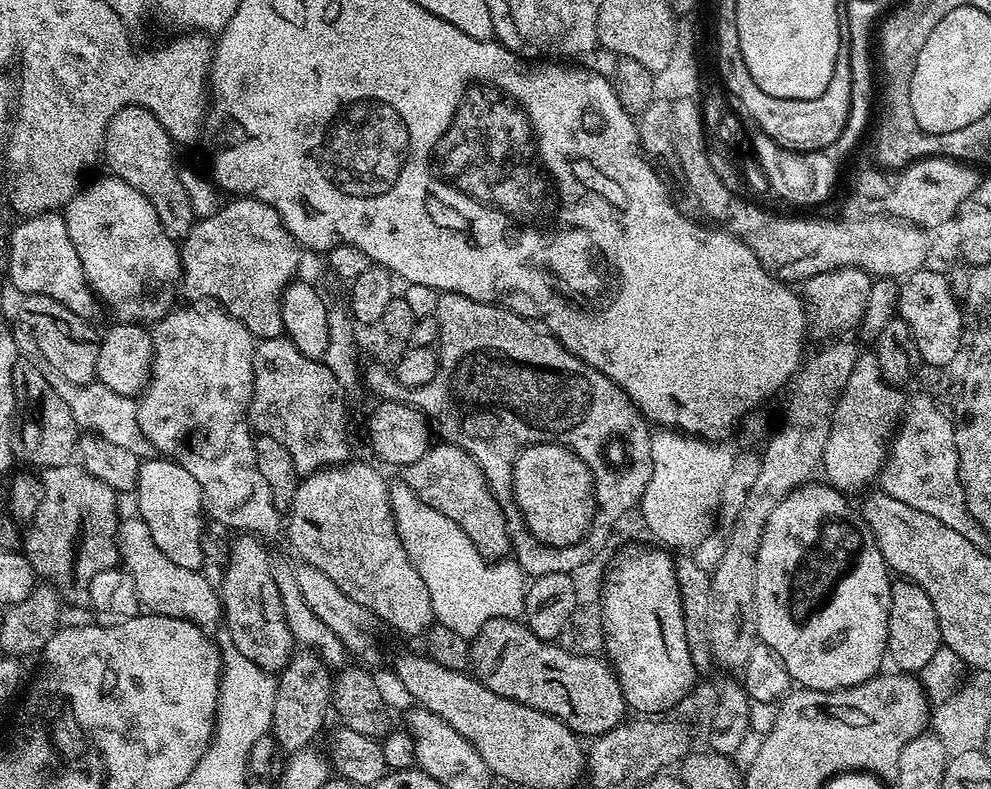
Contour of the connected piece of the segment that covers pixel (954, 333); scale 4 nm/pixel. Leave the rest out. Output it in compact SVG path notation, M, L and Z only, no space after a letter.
M923 266L922 268L918 269L914 273L910 273L908 276L903 277L902 283L900 284L900 306L898 309L898 316L899 319L906 321L912 330L912 337L916 340L916 345L918 346L918 350L920 351L920 358L921 361L929 368L944 368L946 366L946 362L959 357L962 352L962 348L960 351L960 339L964 336L964 312L960 309L962 307L961 301L958 299L958 296L952 293L952 284L948 281L949 277L945 275L945 273L938 272L935 269L929 266Z

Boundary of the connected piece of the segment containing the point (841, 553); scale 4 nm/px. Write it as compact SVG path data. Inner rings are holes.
M807 482L800 488L794 489L785 500L778 502L778 506L774 506L774 514L770 514L766 522L766 530L762 534L756 559L756 635L759 643L774 650L774 654L786 666L786 670L799 687L833 692L839 688L858 686L881 671L880 663L885 663L888 651L888 619L894 580L887 562L882 558L882 550L878 550L874 534L868 529L864 517L860 515L854 504L852 508L851 502L847 500L849 497L828 482L816 483Z

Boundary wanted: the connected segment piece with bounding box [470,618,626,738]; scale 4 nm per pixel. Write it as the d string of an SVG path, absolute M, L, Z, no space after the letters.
M490 618L471 641L470 668L476 679L494 690L494 694L558 717L581 738L600 736L626 716L616 673L607 659L599 655L567 652L560 646L535 636L523 619Z

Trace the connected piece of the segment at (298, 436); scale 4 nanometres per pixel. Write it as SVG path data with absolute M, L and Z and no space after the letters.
M284 336L257 343L248 423L259 435L287 443L297 473L311 474L321 468L334 468L349 459L348 408L344 399L344 389L338 378L330 374L323 359L306 358Z

